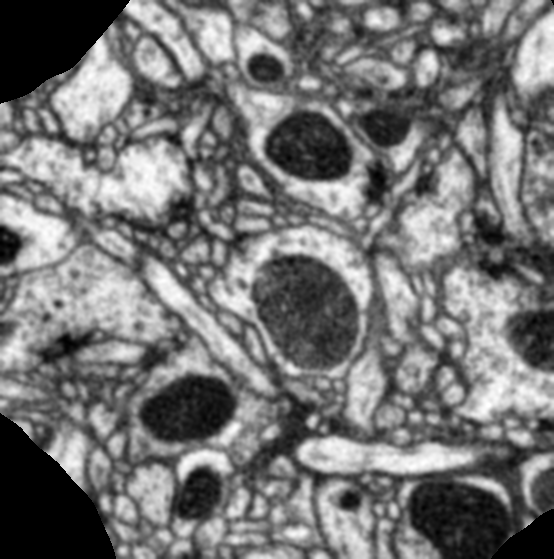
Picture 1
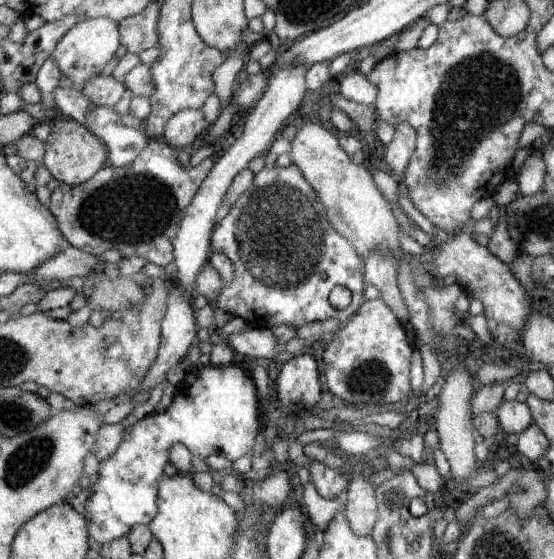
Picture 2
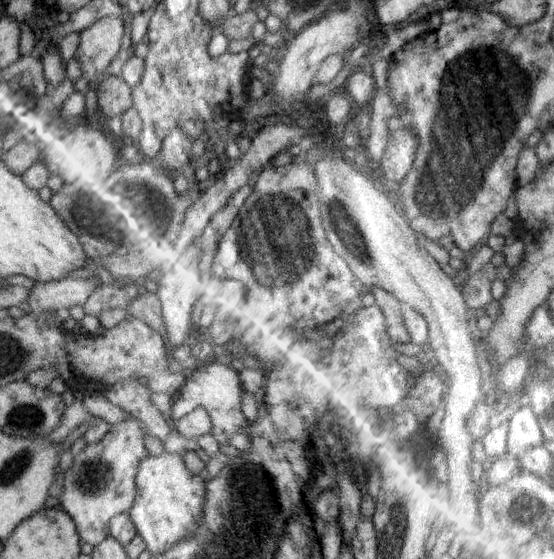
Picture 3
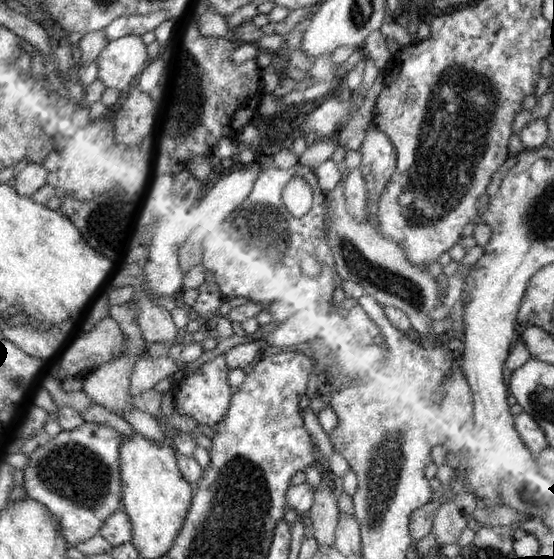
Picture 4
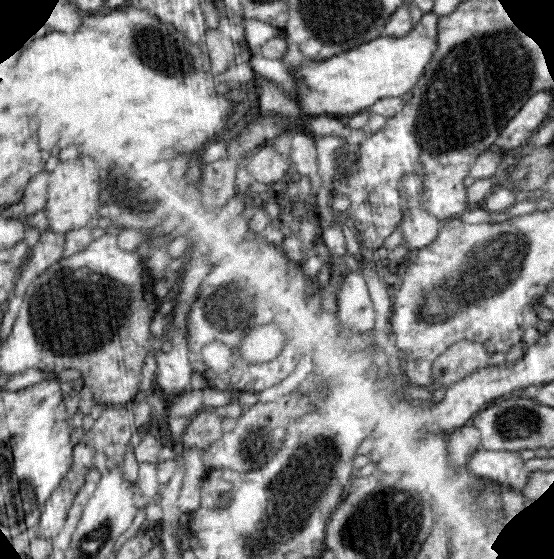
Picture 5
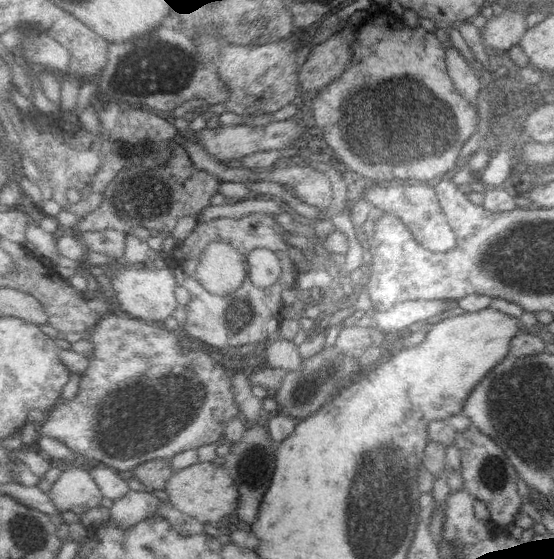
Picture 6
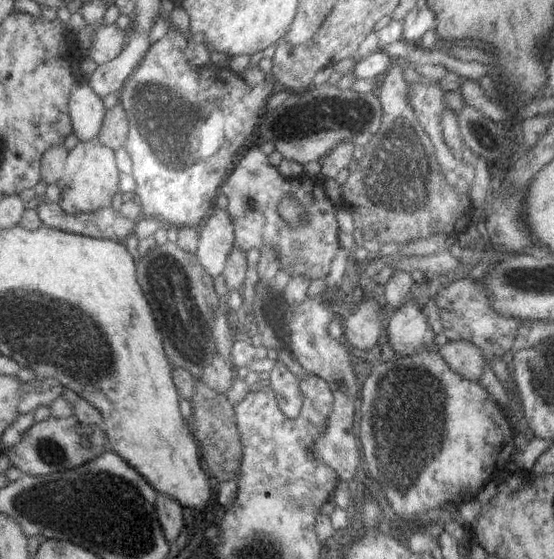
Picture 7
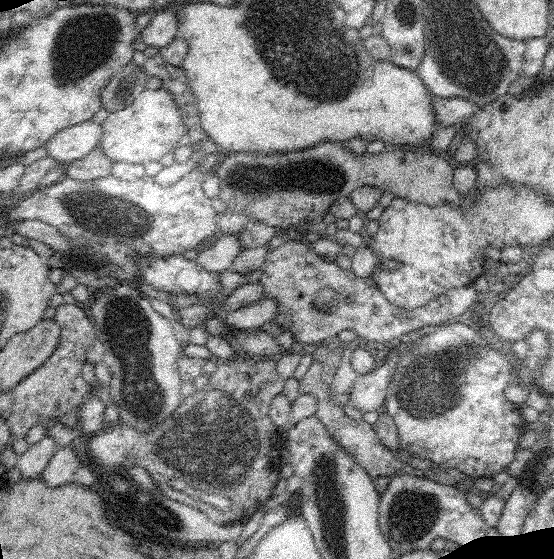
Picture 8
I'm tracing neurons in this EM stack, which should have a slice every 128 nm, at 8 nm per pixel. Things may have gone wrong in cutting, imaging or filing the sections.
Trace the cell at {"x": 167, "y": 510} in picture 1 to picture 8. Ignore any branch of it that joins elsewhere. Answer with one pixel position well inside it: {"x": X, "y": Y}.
{"x": 142, "y": 131}

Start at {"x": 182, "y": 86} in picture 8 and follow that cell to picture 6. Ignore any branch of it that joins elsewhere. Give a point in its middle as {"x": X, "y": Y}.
{"x": 251, "y": 460}

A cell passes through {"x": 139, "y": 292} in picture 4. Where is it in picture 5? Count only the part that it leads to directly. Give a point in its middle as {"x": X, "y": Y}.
{"x": 266, "y": 164}

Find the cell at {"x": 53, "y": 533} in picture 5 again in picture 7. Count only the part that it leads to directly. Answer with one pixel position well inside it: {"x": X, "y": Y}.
{"x": 316, "y": 1}

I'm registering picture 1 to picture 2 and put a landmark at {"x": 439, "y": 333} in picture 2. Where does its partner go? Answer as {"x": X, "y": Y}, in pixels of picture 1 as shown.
{"x": 396, "y": 160}

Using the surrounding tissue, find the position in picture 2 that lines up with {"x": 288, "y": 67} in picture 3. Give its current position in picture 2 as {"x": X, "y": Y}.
{"x": 290, "y": 66}

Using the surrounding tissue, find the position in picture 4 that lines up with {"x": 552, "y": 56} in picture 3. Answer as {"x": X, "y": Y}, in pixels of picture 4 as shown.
{"x": 532, "y": 70}

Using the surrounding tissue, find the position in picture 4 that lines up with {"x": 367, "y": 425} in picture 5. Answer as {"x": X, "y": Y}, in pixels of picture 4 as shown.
{"x": 433, "y": 264}

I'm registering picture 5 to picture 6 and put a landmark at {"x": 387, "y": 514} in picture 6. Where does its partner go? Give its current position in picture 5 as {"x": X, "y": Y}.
{"x": 169, "y": 45}

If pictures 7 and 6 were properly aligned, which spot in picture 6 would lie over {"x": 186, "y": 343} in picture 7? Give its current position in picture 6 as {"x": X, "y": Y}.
{"x": 342, "y": 363}

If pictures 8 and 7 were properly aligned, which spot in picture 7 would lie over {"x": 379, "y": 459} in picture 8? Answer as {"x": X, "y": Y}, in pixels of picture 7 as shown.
{"x": 489, "y": 342}

